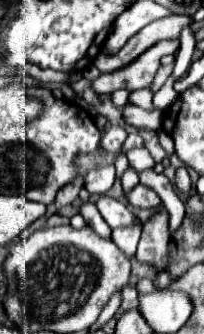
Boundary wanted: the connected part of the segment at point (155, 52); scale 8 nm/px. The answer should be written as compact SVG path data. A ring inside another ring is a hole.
M164 40L162 44L152 46L148 52L144 52L138 60L134 60L126 68L120 68L110 74L102 74L100 78L96 78L92 82L92 86L100 94L114 92L120 88L124 88L128 92L148 88L154 80L156 70L160 68L160 58L166 54L176 54L176 50L178 50L178 40L174 40L174 42Z

